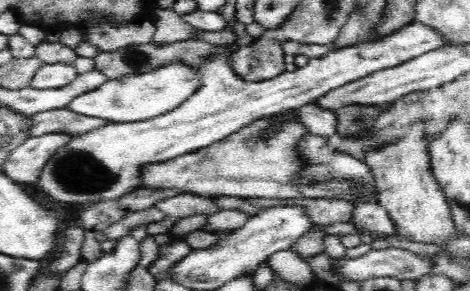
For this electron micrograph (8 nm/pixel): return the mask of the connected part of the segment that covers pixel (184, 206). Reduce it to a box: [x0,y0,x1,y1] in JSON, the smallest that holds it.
[146,192,218,237]

